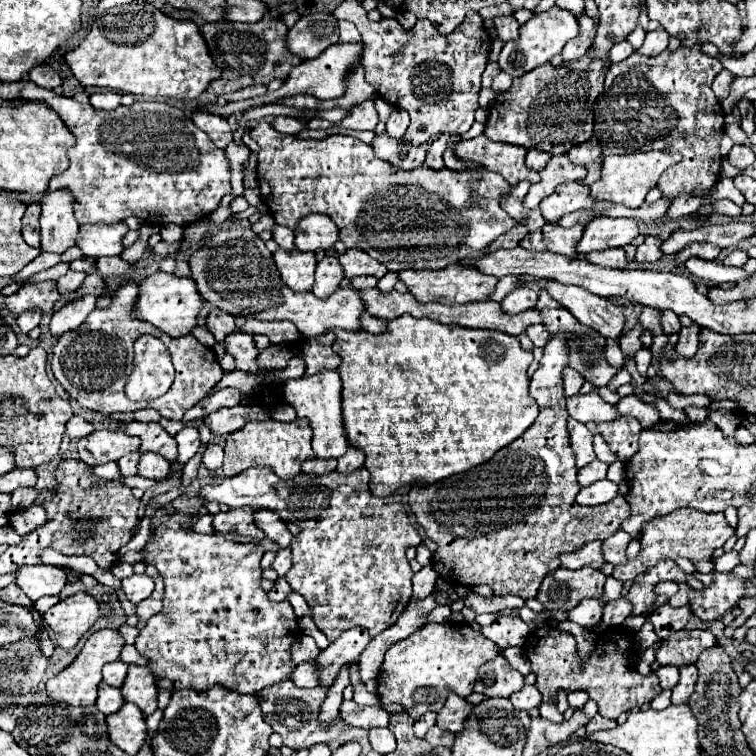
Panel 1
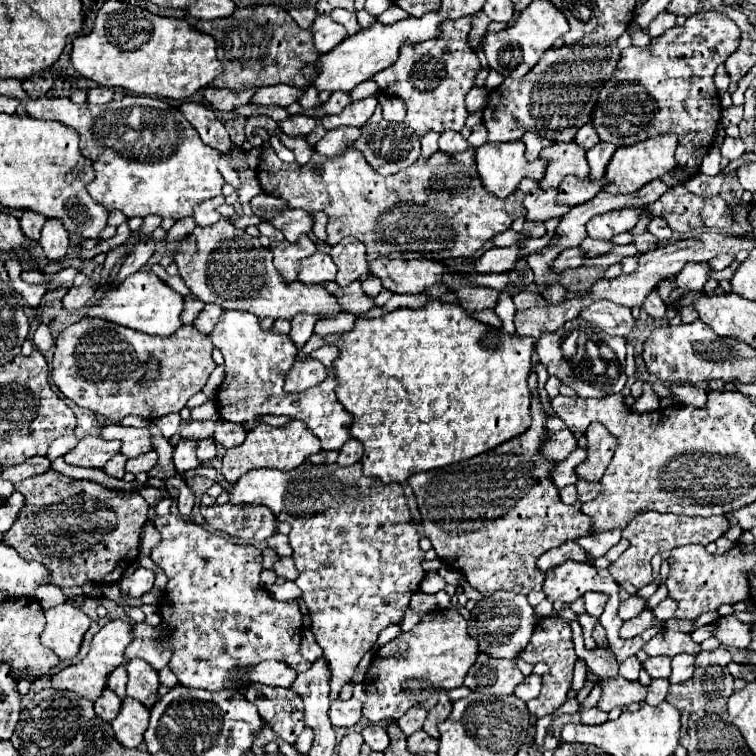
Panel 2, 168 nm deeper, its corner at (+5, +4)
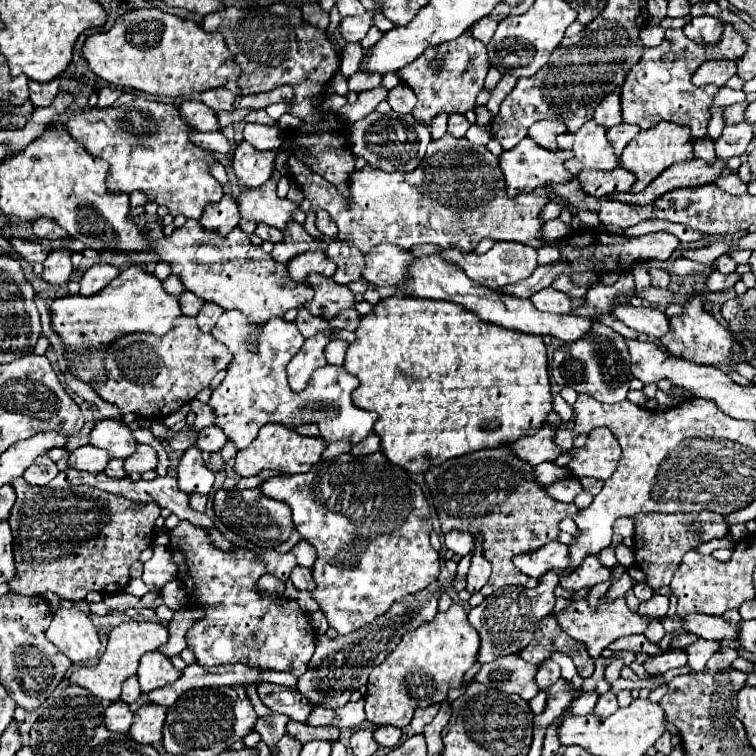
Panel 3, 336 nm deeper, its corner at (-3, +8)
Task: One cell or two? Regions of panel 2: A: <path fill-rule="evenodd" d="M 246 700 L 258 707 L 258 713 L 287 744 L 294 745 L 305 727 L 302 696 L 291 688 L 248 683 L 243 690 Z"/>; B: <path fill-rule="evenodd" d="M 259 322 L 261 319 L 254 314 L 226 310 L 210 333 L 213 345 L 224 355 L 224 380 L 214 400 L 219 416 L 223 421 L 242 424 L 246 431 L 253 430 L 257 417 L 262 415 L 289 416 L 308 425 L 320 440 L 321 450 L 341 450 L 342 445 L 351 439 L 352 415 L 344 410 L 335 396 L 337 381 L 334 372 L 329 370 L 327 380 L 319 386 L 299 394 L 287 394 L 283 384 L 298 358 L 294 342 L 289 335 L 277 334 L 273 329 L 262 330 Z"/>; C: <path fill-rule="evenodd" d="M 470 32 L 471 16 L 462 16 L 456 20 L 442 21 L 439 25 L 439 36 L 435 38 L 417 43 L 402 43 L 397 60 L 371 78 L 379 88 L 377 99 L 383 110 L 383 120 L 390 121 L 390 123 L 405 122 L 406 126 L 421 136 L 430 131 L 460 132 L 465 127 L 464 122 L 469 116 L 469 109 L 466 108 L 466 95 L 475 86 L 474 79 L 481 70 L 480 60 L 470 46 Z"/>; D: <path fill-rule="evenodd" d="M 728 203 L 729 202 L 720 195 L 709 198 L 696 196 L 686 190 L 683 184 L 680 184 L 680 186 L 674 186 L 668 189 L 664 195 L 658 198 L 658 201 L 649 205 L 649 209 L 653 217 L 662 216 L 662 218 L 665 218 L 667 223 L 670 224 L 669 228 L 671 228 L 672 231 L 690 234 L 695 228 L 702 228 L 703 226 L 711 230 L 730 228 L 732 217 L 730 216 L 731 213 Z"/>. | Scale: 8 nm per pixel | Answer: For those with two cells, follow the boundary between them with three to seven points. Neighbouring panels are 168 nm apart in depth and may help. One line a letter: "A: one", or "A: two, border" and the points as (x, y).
A: one
B: one
C: two, border (379, 95), (394, 96), (402, 101), (406, 108), (403, 121)
D: one

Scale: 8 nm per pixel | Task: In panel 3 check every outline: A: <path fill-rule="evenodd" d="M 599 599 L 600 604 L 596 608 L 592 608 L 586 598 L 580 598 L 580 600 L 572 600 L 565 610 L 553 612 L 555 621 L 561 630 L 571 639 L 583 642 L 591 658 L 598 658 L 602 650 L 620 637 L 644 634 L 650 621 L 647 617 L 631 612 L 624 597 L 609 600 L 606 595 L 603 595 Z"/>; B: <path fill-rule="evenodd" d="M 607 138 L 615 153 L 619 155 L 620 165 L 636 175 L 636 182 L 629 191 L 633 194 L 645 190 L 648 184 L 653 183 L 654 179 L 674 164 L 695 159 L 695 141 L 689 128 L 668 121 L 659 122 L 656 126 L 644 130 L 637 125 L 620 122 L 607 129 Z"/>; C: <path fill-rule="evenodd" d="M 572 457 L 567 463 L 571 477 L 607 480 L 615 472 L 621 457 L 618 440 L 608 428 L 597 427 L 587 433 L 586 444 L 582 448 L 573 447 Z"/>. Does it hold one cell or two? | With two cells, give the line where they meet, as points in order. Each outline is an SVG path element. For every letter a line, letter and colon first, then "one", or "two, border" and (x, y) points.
A: one
B: two, border (641, 131), (623, 148), (621, 155)
C: one

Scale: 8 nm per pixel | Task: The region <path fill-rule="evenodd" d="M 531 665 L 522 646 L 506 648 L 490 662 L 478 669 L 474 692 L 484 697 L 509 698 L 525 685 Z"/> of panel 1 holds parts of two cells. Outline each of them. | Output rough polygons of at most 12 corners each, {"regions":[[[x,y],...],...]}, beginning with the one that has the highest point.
{"regions":[[[522,646],[506,648],[502,655],[523,677],[532,672]],[[500,653],[478,669],[474,692],[509,698],[525,677]]]}

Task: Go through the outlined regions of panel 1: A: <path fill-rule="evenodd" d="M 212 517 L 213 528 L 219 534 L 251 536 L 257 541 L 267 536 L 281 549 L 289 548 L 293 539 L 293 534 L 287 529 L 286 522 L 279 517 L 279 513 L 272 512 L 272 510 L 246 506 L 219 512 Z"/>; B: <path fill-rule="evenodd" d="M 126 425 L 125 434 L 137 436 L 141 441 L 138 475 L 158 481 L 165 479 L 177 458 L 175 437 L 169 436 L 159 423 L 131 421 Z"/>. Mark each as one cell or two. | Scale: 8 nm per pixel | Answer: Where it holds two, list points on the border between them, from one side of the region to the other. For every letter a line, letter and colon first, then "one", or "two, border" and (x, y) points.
A: two, border (255, 509), (253, 513), (254, 523), (266, 535)
B: two, border (140, 454), (154, 451), (162, 455), (170, 463)

